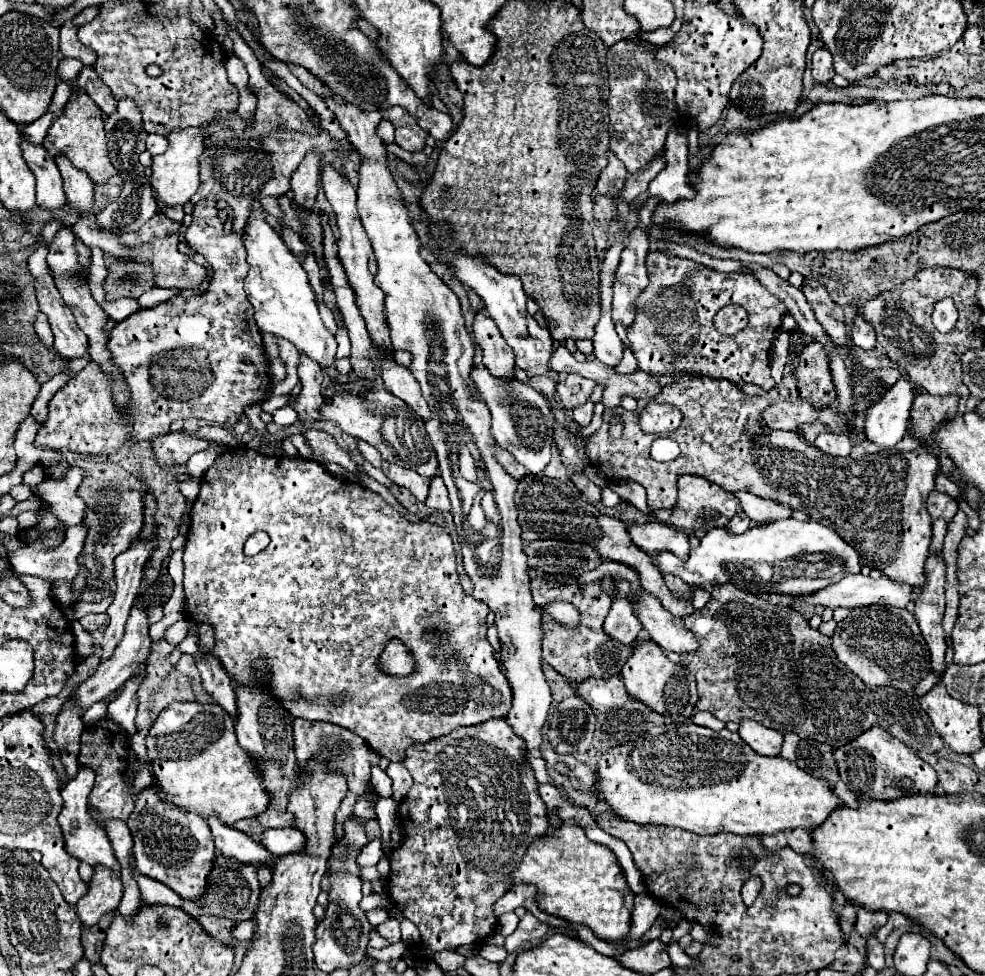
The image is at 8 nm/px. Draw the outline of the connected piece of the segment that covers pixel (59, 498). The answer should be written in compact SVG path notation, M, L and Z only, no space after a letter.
M72 466L72 470L68 470L62 480L58 480L58 482L46 480L36 486L36 490L40 490L38 494L48 502L48 506L54 510L54 514L52 512L38 514L38 524L26 532L28 538L34 538L38 534L38 530L56 528L62 522L66 526L82 524L86 505L76 493L82 480L84 480L84 470Z

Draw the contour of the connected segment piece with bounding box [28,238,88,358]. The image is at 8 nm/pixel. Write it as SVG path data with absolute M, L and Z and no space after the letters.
M38 238L38 248L34 250L34 254L28 258L28 270L30 274L34 276L34 288L36 288L36 298L38 298L38 304L40 304L40 310L48 316L48 322L52 326L52 332L54 332L54 348L60 352L60 356L64 358L78 358L86 352L88 348L88 338L84 338L84 332L78 330L76 326L76 320L74 320L74 314L68 310L66 302L60 298L60 292L56 290L54 286L54 276L46 264L46 256L48 256L48 244L44 238Z

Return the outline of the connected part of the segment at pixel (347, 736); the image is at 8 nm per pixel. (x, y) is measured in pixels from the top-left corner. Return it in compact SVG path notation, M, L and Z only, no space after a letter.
M296 718L294 720L294 750L296 750L296 758L300 766L306 766L306 762L312 756L318 758L326 758L330 770L340 770L342 774L346 774L348 778L348 796L342 800L340 810L336 812L336 840L340 840L344 836L344 820L352 814L354 810L354 802L360 794L364 794L366 790L366 782L370 780L370 762L368 762L368 744L364 742L364 738L352 734L350 730L330 724L330 722L310 722L304 718Z

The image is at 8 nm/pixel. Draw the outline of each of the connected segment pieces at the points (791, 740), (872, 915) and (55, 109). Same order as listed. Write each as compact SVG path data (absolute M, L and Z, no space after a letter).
M792 732L786 734L786 736L784 736L784 744L782 744L782 752L780 752L780 754L782 754L784 758L788 758L788 760L794 760L794 756L796 756L794 752L796 752L798 740L800 740L800 738L798 738L796 734L792 734Z
M862 906L858 908L858 920L856 920L856 930L866 938L870 932L876 932L876 928L884 926L888 920L888 914L884 910L864 910Z
M58 82L56 92L54 92L54 98L52 98L52 110L50 110L50 112L54 114L54 118L58 118L58 116L62 114L62 110L64 110L66 102L70 100L70 96L72 96L70 84L66 84L66 82Z

